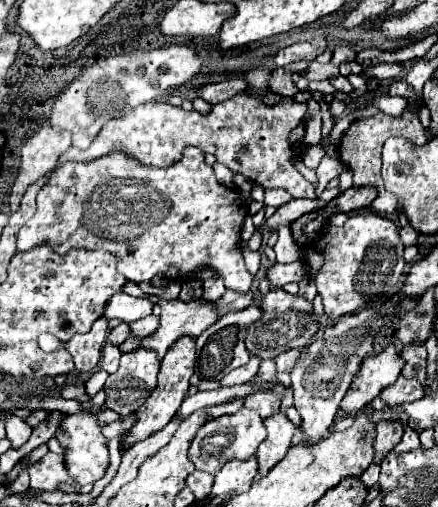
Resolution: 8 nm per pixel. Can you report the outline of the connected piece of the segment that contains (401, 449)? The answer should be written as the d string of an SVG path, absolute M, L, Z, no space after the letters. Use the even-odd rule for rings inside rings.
M405 427L405 433L403 433L403 439L397 443L397 447L393 449L395 453L407 453L407 451L413 451L413 449L419 449L421 443L419 443L419 433L411 427Z

